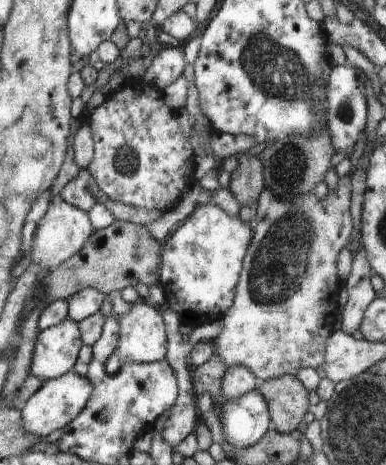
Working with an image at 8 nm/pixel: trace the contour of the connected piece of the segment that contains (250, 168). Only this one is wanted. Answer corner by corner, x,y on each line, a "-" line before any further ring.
239,153
237,167
231,173
231,193
240,205
255,205
264,189
263,163
260,155

